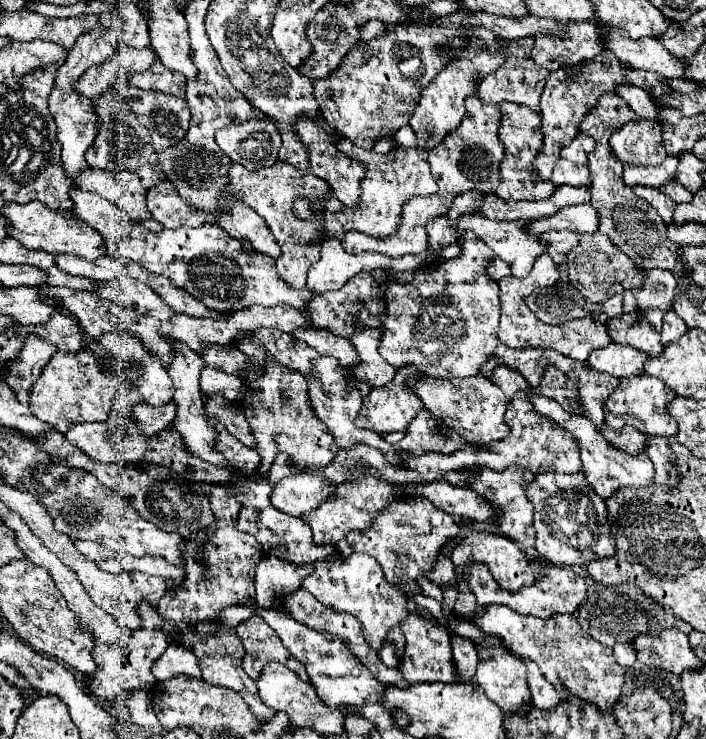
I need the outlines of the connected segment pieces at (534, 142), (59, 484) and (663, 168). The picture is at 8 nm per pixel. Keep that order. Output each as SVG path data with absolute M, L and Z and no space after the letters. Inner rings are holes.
M500 102L502 118L500 118L500 128L498 128L498 138L504 146L504 160L500 164L502 172L502 184L498 186L496 194L502 200L534 200L534 198L548 198L554 192L554 184L548 180L540 180L532 176L530 166L534 156L538 154L542 146L542 132L540 132L540 116L538 112L530 110L528 106L518 106L518 104L508 104Z
M64 464L54 466L40 466L34 476L38 482L50 488L48 494L40 496L42 504L48 508L50 516L54 518L54 526L58 532L70 536L72 540L92 540L104 546L114 548L116 552L128 552L132 556L118 558L123 571L140 572L142 562L146 556L152 558L166 558L168 562L182 566L182 536L180 534L168 534L160 528L156 528L152 522L144 520L120 494L116 494L112 488L98 482L98 478L86 470L68 468ZM144 554L148 554L144 556ZM142 556L142 557L133 557ZM162 556L162 557L153 557Z
M668 156L660 166L624 166L624 182L626 186L642 184L642 186L652 186L660 188L668 180L676 176L676 164L678 160L674 156Z

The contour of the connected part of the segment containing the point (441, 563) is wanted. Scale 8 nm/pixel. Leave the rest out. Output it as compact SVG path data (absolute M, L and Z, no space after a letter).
M440 554L436 558L436 564L434 564L434 570L426 570L426 574L420 574L422 578L428 578L430 582L438 584L442 590L450 584L450 586L458 586L458 578L456 578L456 570L454 570L454 564L448 556Z

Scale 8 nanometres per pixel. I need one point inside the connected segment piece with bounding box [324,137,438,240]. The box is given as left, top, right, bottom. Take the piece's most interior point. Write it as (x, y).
(392, 179)

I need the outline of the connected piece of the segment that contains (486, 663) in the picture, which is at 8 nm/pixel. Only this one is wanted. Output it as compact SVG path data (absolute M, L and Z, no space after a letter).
M410 594L410 596L406 597L418 606L426 608L436 619L448 626L452 632L468 636L470 640L474 640L478 644L478 658L480 658L480 662L478 662L478 672L476 672L474 680L486 692L486 696L502 708L504 714L522 714L522 712L526 712L526 708L530 704L530 688L526 684L526 668L524 668L522 662L518 662L514 658L514 654L510 650L506 650L506 646L502 644L500 638L484 634L482 630L478 630L468 620L456 620L454 616L444 616L441 604L431 597L422 594L420 596Z

